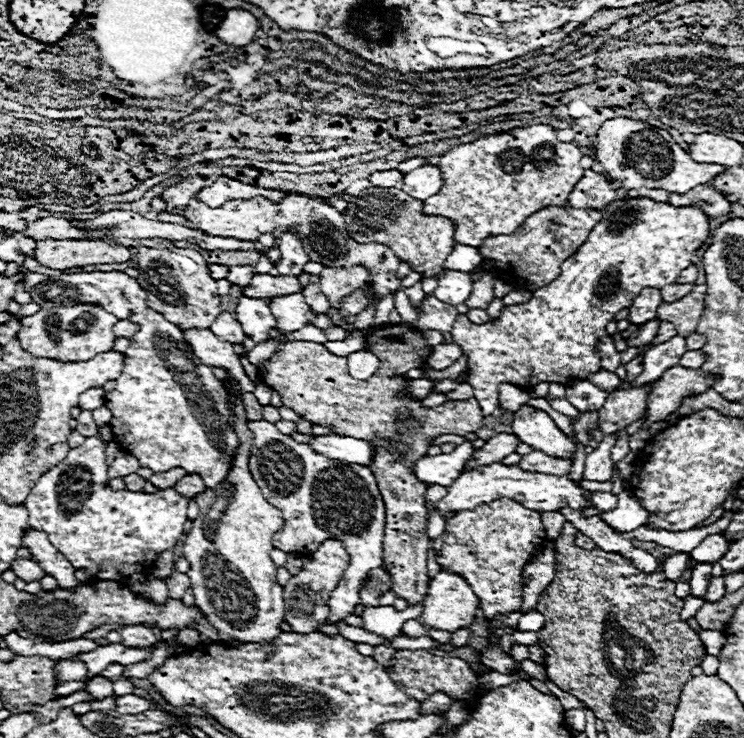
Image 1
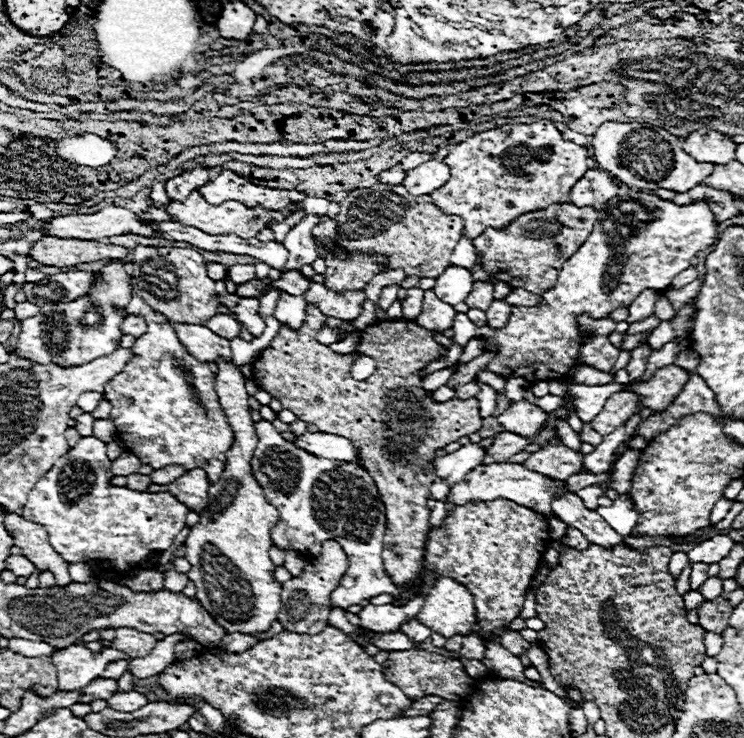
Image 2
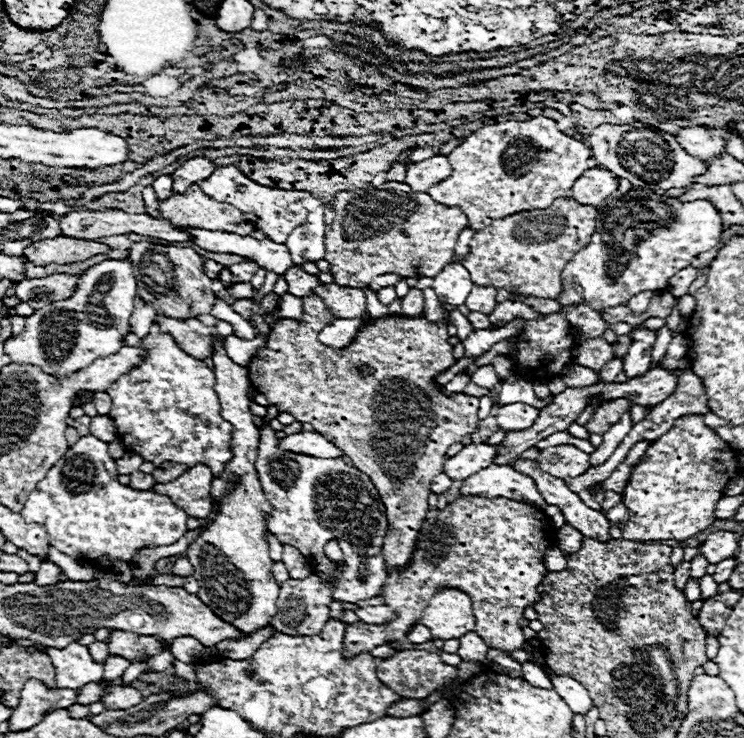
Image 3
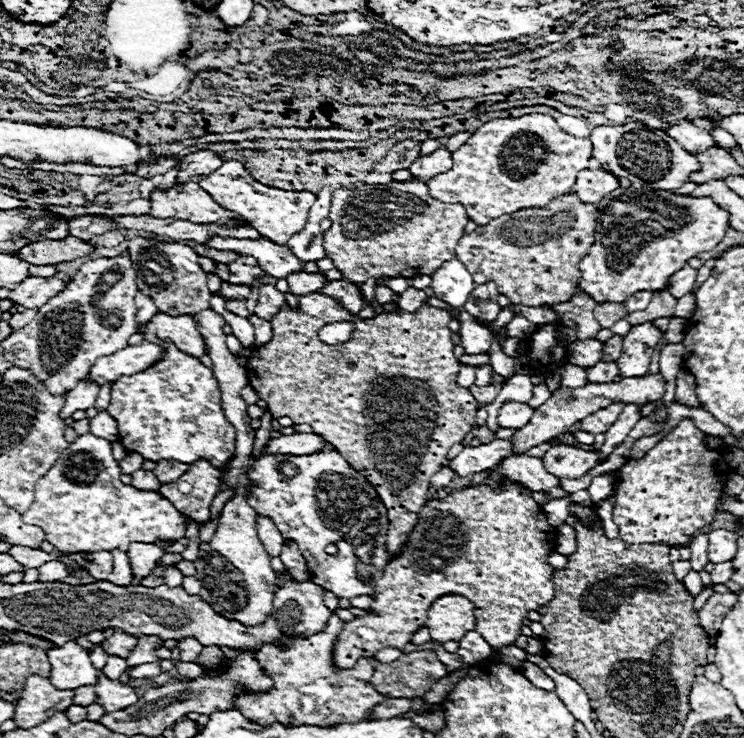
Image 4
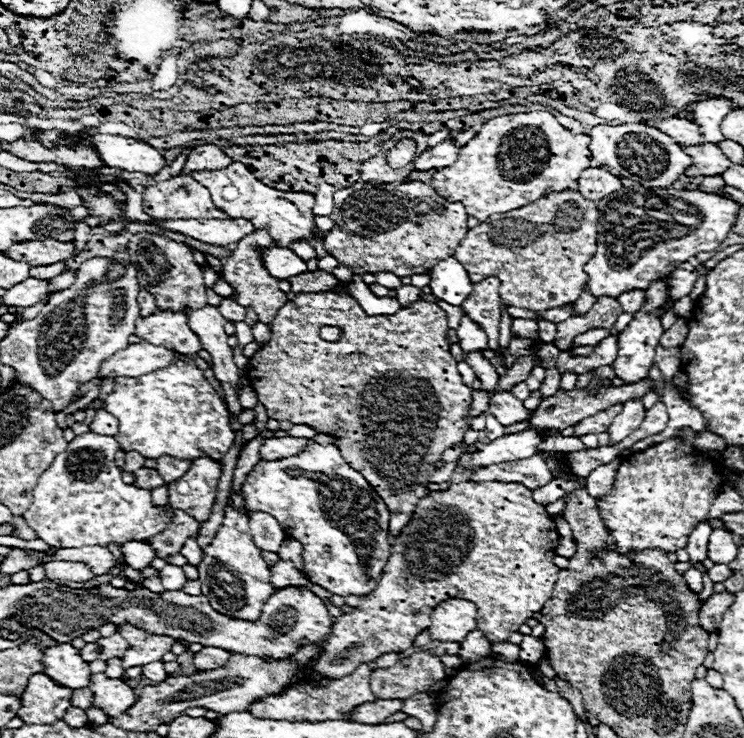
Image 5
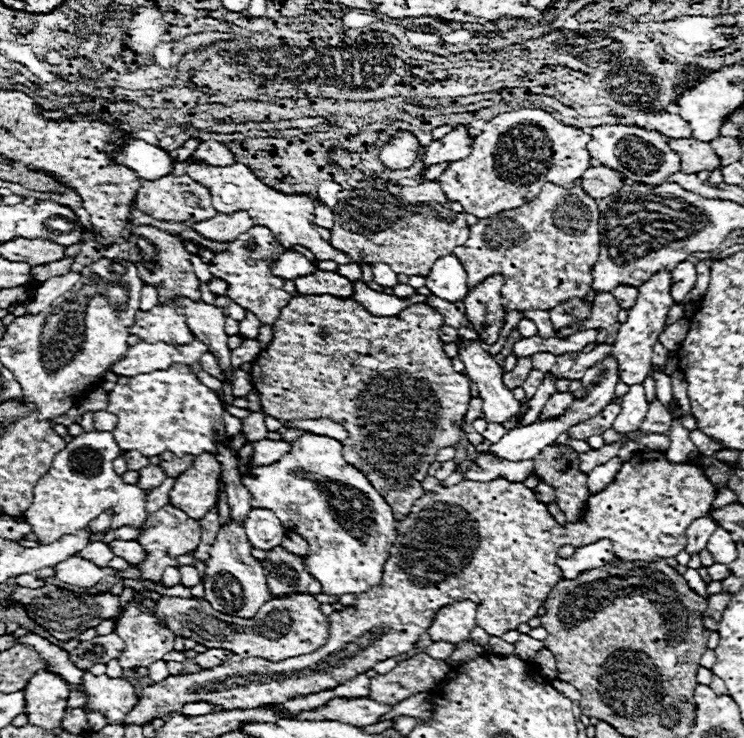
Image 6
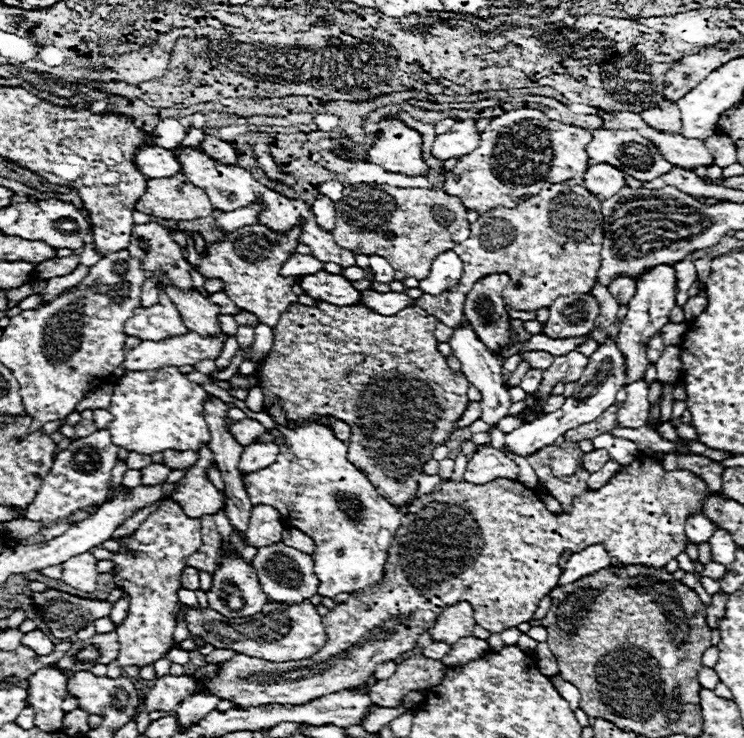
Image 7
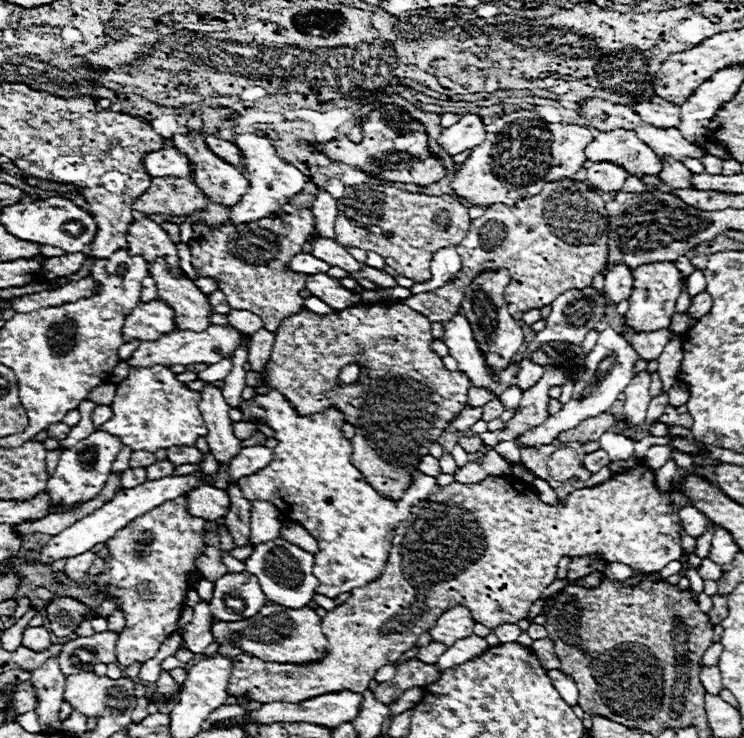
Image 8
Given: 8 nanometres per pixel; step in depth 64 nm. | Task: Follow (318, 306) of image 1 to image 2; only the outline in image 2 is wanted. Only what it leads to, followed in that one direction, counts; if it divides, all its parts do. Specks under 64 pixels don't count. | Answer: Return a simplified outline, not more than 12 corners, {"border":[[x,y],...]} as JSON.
{"border":[[312,286],[306,302],[316,302],[322,312],[338,320],[362,314],[362,290],[332,292]]}

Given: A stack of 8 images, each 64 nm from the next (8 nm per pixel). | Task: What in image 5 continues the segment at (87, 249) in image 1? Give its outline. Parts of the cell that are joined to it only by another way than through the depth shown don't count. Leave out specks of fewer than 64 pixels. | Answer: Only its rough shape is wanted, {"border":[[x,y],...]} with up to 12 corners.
{"border":[[14,242],[4,254],[30,266],[72,258],[74,242]]}

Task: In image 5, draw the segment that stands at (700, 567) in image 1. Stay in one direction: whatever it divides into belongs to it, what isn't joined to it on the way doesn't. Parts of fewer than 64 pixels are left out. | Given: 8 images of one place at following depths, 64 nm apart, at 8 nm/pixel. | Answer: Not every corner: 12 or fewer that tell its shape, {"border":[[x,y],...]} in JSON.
{"border":[[702,520],[688,534],[690,562],[702,562],[708,554],[712,526]]}

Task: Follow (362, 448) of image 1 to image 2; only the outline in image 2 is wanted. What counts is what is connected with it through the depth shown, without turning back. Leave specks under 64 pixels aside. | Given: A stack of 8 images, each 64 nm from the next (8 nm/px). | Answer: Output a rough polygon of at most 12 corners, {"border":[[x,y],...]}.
{"border":[[306,432],[292,442],[318,458],[354,462],[348,440]]}

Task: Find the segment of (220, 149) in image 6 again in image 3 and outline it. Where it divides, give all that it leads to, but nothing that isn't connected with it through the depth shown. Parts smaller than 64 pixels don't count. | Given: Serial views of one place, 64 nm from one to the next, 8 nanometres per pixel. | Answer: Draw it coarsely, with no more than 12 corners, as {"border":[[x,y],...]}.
{"border":[[192,156],[172,174],[174,192],[208,178],[216,168],[206,156]]}

